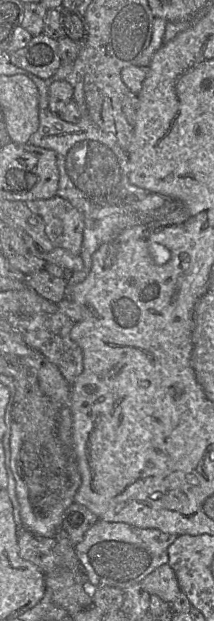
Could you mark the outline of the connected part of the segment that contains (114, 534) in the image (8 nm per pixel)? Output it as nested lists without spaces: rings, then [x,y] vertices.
[[[98,520],[75,546],[75,551],[88,581],[93,586],[113,586],[123,590],[140,584],[156,568],[167,564],[168,547],[178,536],[154,528],[139,528],[124,522]]]

